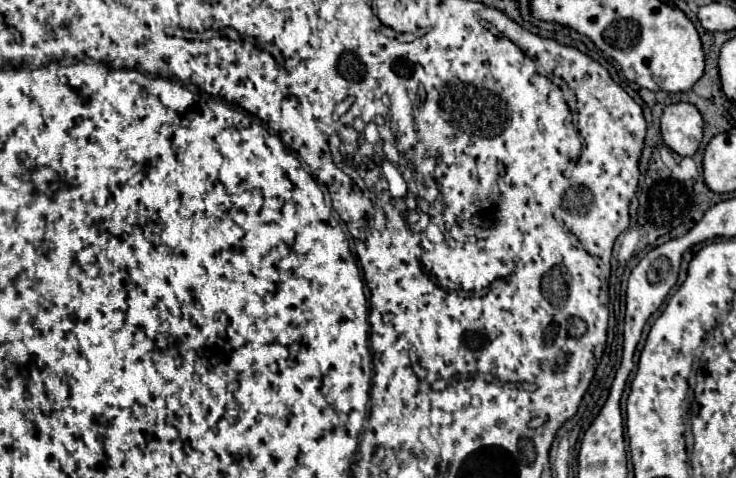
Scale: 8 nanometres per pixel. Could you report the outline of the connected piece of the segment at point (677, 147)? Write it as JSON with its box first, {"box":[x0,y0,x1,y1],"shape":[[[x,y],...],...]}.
{"box":[660,103,702,157],"shape":[[[692,103],[668,105],[660,117],[664,143],[680,157],[694,155],[702,141],[702,115]]]}

